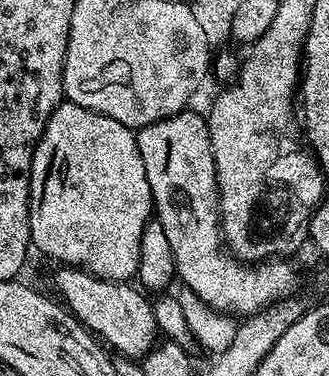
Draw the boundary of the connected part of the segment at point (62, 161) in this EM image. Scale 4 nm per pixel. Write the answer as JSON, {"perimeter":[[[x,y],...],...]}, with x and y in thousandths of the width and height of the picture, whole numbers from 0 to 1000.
{"perimeter":[[[188,271],[155,303],[100,402],[88,455],[88,633],[103,662],[185,707],[249,713],[316,745],[392,750],[416,731],[422,633],[468,572],[465,519],[435,452],[407,343],[325,303]]]}

